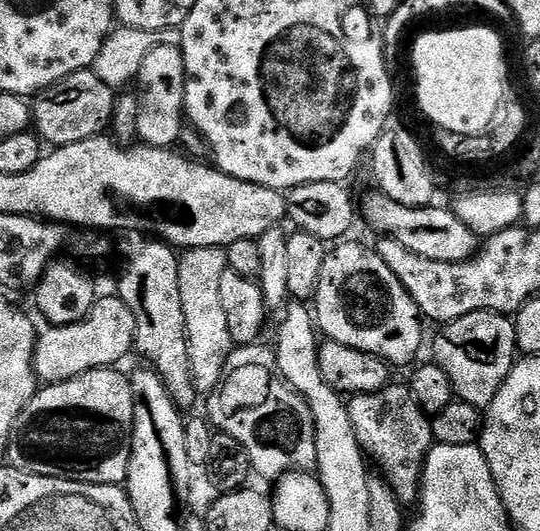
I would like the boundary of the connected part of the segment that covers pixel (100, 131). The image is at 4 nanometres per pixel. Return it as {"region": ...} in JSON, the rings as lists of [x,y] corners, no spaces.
{"region":[[[92,68],[80,70],[63,81],[48,86],[32,99],[31,122],[36,133],[50,147],[79,144],[79,140],[102,137],[110,129],[117,99],[115,91],[103,84],[103,80],[99,80]]]}

